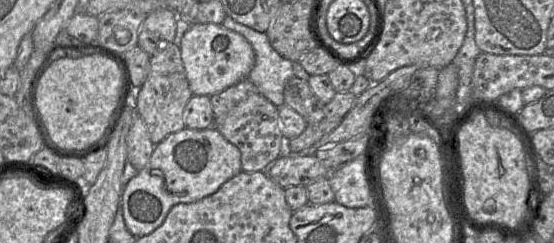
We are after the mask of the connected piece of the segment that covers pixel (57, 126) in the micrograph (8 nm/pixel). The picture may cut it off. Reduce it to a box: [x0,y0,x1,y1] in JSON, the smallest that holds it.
[35,55,120,149]

